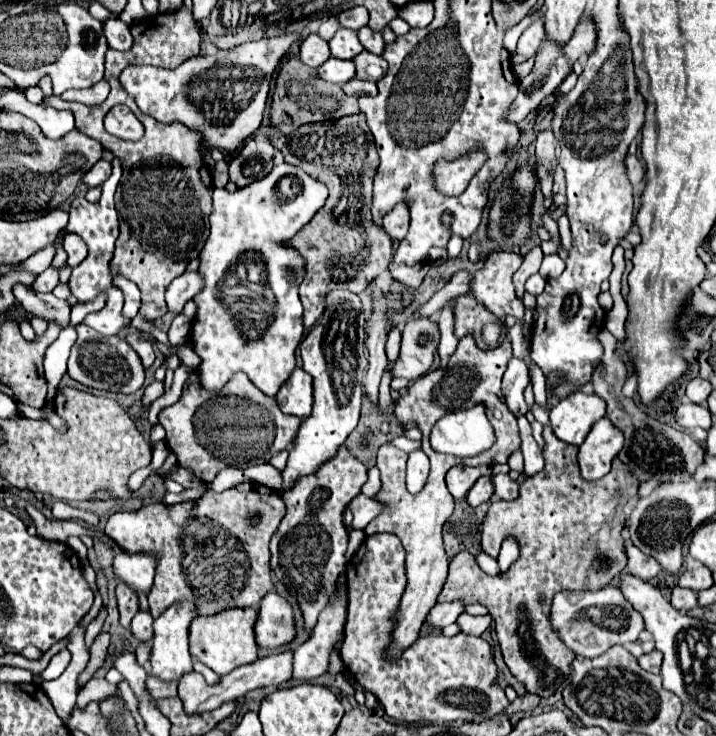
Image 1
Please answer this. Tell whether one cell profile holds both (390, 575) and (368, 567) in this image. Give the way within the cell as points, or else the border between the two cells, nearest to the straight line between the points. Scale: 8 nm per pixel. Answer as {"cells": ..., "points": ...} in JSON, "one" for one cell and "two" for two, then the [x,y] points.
{"cells":"one","points":[[379,564]]}

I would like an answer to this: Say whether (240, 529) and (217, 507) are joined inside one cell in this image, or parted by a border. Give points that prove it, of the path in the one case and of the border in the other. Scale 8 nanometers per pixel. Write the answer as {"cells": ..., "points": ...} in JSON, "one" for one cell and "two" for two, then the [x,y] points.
{"cells":"one","points":[[229,520]]}

